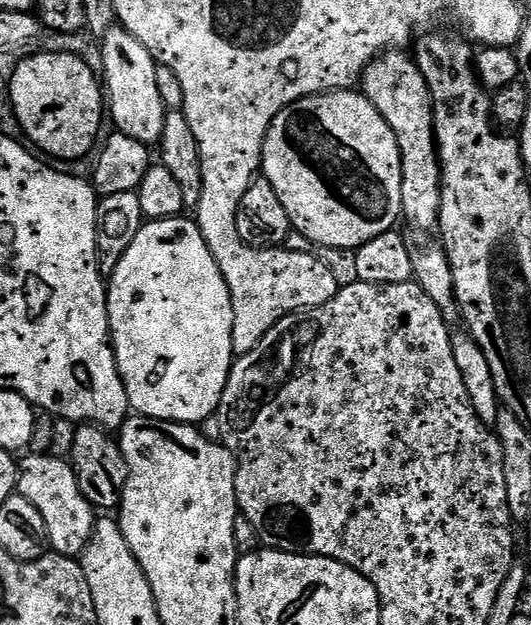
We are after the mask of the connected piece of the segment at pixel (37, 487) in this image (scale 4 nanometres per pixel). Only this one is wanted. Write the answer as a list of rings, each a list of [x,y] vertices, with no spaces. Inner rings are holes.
[[[23,454],[18,459],[18,490],[34,508],[44,517],[44,529],[48,529],[50,551],[55,555],[81,556],[94,532],[96,522],[95,508],[80,493],[80,485],[76,481],[76,473],[66,459],[58,459],[55,455]]]

